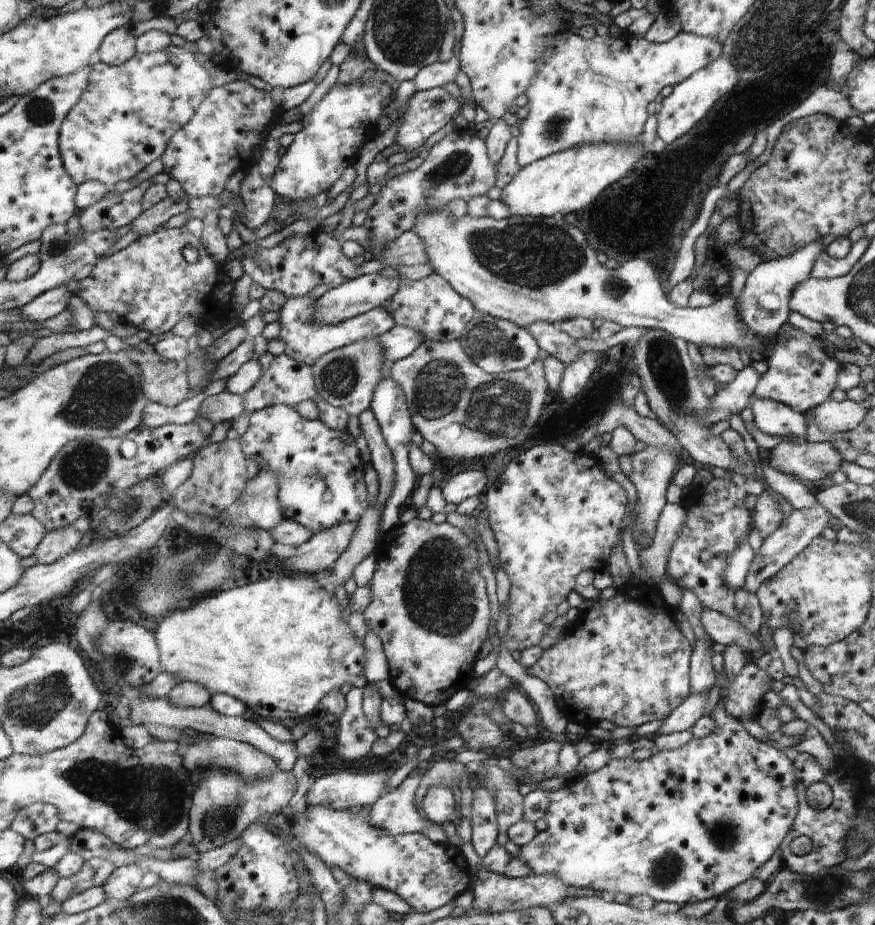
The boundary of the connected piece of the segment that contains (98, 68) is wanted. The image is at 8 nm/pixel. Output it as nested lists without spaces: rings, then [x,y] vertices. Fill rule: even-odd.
[[[176,45],[156,53],[138,51],[130,62],[122,66],[112,66],[99,59],[93,65],[91,85],[79,105],[72,109],[64,121],[61,149],[67,171],[77,183],[83,185],[86,182],[100,181],[111,190],[124,180],[134,180],[152,162],[162,159],[172,139],[192,122],[214,87],[210,84],[208,70],[198,62],[194,53]]]

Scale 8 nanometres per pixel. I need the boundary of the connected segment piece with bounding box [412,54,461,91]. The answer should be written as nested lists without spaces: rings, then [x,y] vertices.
[[[455,54],[448,62],[436,61],[431,65],[425,66],[416,74],[412,81],[417,91],[442,87],[448,82],[454,82],[458,70],[461,70],[461,68],[458,57]]]

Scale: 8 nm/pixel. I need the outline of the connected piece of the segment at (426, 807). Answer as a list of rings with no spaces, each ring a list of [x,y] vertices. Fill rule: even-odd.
[[[432,786],[424,796],[423,810],[426,818],[432,823],[442,825],[442,822],[452,820],[453,808],[456,808],[456,798],[448,786]]]

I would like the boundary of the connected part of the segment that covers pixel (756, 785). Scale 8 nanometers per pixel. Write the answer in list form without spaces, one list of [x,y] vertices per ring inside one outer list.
[[[719,696],[711,714],[714,719],[714,730],[704,738],[694,737],[678,750],[659,750],[658,754],[651,755],[644,760],[634,760],[632,757],[622,760],[611,758],[606,766],[596,772],[575,778],[560,789],[544,790],[548,794],[546,798],[550,802],[548,802],[541,829],[526,846],[511,847],[512,858],[526,862],[532,873],[538,876],[557,876],[566,886],[591,890],[593,894],[603,898],[610,898],[620,892],[630,897],[634,895],[650,896],[656,902],[693,904],[707,898],[720,898],[735,889],[740,885],[740,882],[751,880],[754,872],[774,856],[780,842],[784,840],[784,836],[792,828],[792,822],[798,812],[798,797],[796,790],[794,790],[796,774],[794,774],[794,764],[786,758],[786,752],[782,754],[774,746],[751,736],[734,715],[724,710],[722,702],[724,702],[724,698]]]

